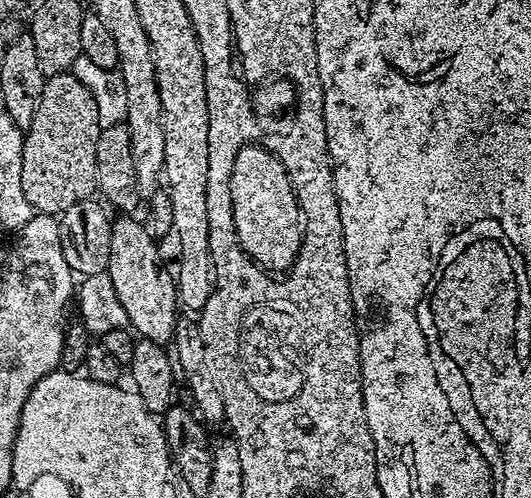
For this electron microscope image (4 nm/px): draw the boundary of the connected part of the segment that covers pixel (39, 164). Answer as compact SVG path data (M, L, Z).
M72 71L59 72L56 76L48 77L43 86L43 94L37 99L37 109L35 110L35 118L31 118L31 126L24 133L23 139L23 174L21 181L23 182L23 194L27 194L27 202L31 202L31 206L38 213L60 217L61 213L71 210L71 206L75 206L75 202L83 202L90 199L97 192L97 175L95 174L95 142L99 142L99 134L102 130L99 122L99 106L95 106L95 98L91 94L91 90L87 90L87 86L83 86L83 82L79 82L79 78L75 78Z

